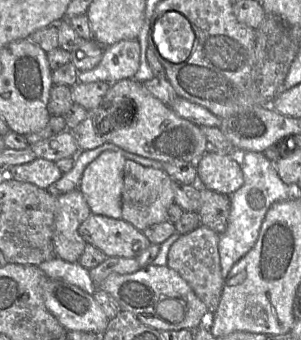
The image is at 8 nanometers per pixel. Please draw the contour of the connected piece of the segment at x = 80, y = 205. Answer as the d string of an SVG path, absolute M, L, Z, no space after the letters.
M78 188L58 195L53 233L56 257L66 262L78 262L86 245L78 227L90 214L90 208Z

